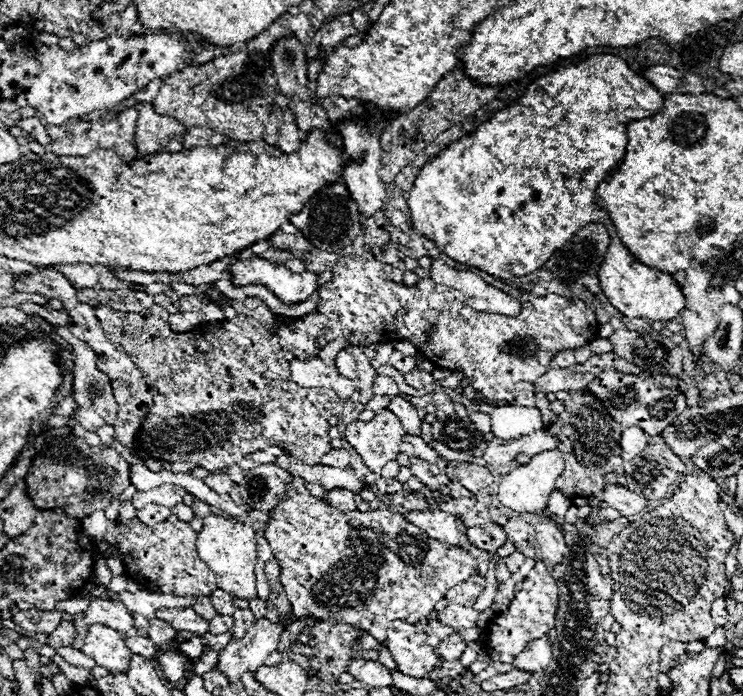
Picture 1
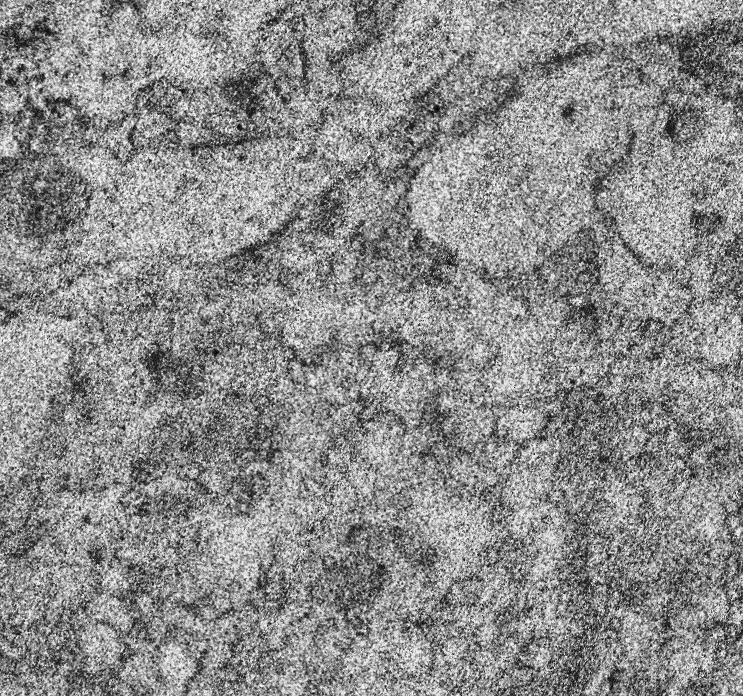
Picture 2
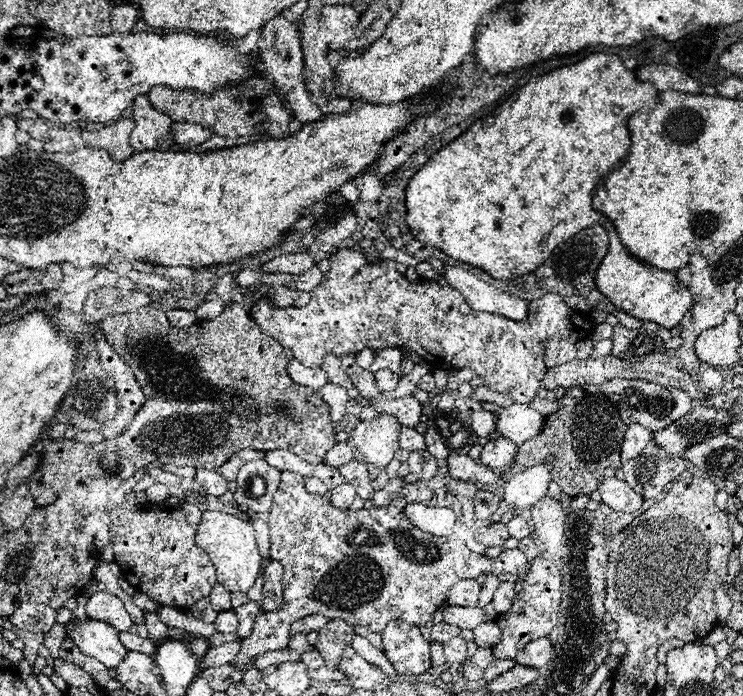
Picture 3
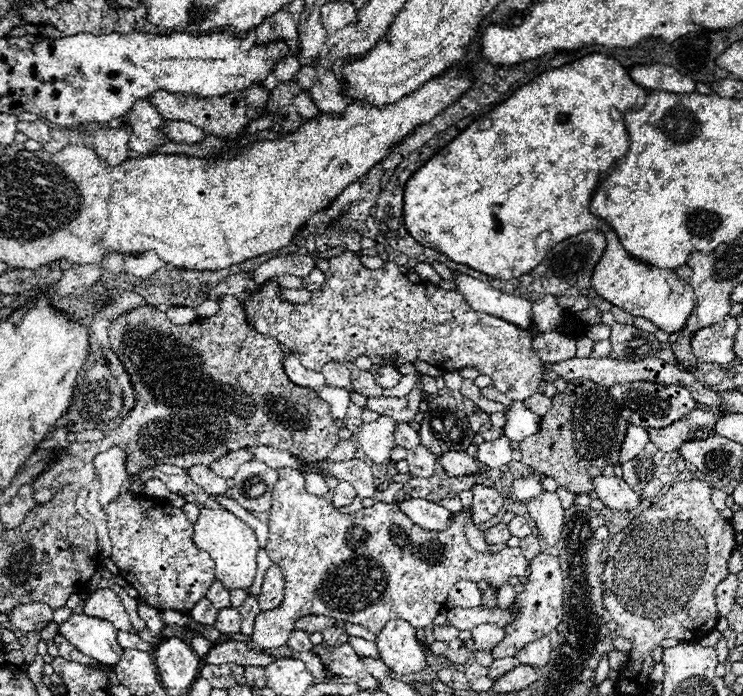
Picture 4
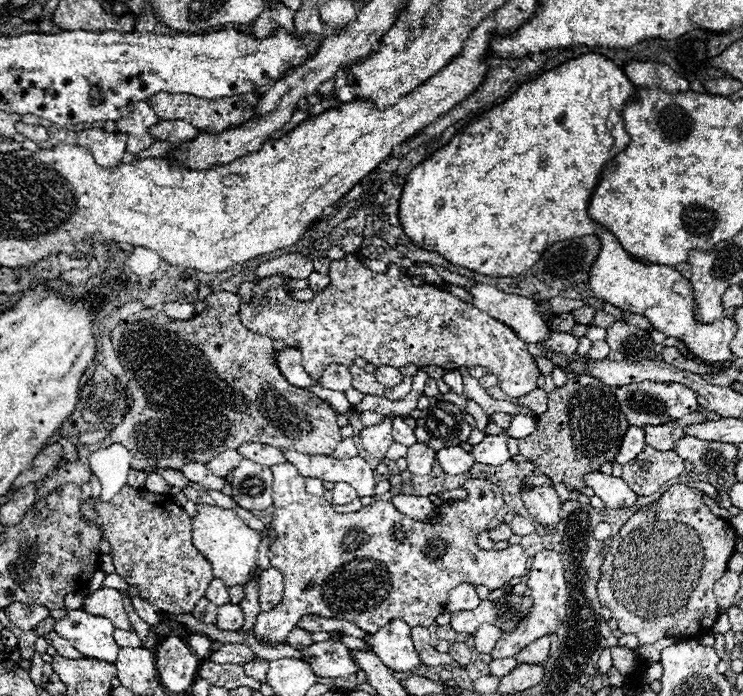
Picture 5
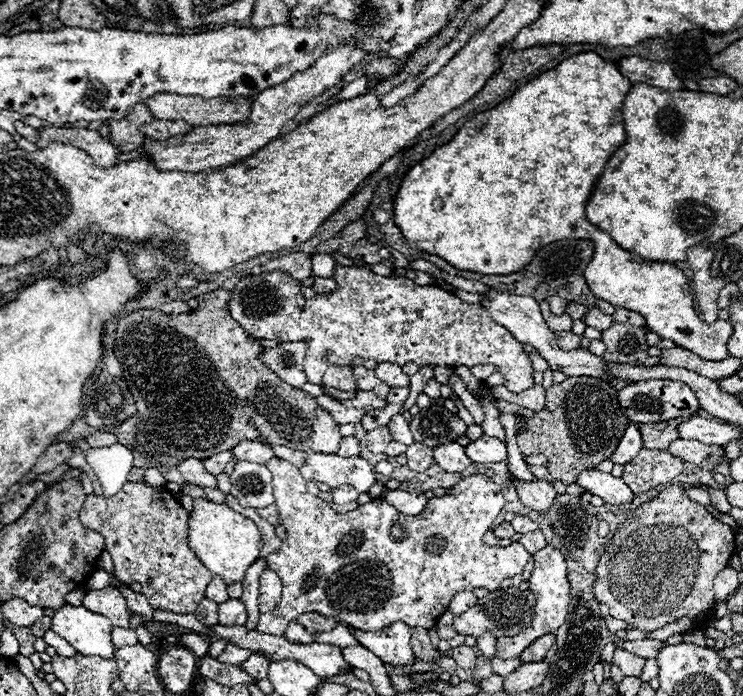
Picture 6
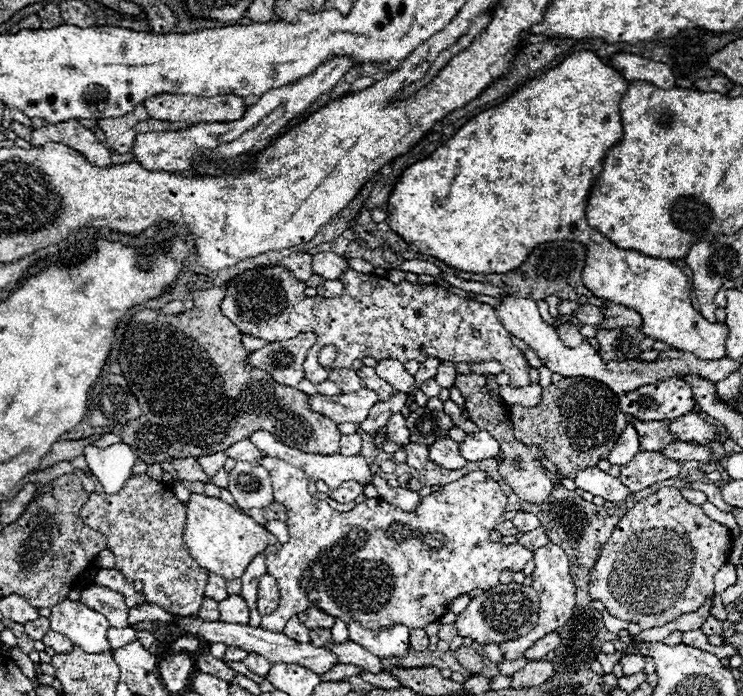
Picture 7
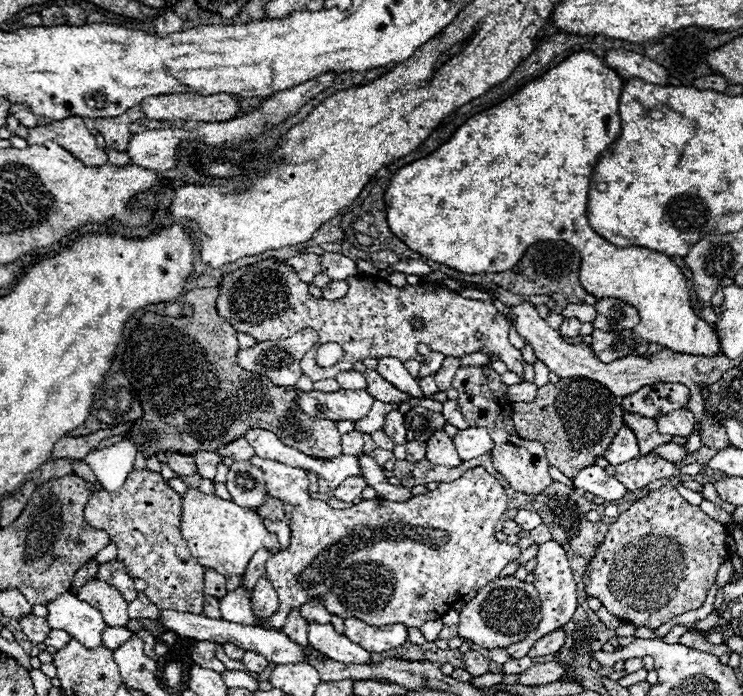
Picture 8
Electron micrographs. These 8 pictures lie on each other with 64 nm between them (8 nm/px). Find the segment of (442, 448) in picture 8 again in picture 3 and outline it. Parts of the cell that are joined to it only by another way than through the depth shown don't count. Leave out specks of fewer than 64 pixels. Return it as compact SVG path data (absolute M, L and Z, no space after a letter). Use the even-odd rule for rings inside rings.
M452 454L448 460L448 474L456 480L472 480L480 484L492 484L496 482L496 474L488 466L480 466L476 460L472 460L466 454Z

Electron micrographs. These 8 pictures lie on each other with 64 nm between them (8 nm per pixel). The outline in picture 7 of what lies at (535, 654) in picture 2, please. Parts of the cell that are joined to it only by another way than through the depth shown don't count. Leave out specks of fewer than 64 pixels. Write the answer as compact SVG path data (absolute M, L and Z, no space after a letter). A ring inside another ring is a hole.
M550 632L548 636L542 636L540 640L536 640L526 652L524 658L526 660L542 660L550 650L556 650L560 646L560 636L556 632Z

